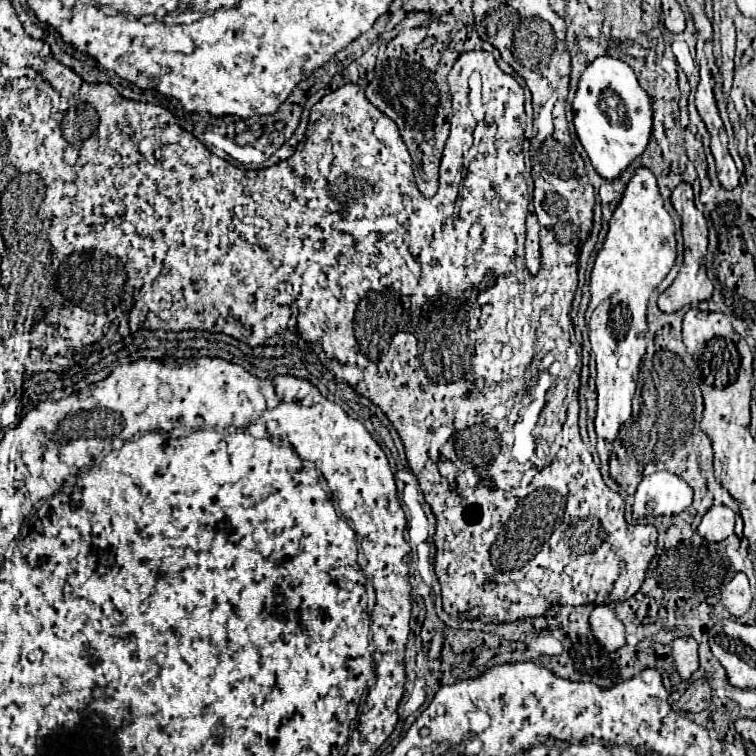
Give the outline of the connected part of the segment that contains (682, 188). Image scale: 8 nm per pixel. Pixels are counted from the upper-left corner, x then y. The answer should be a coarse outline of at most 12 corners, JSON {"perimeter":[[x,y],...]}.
{"perimeter":[[689,183],[671,203],[683,219],[685,261],[657,299],[663,313],[711,299],[707,223]]}

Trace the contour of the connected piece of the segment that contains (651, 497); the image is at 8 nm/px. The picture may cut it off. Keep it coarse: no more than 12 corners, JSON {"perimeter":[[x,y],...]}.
{"perimeter":[[669,471],[645,477],[633,519],[677,515],[693,489]]}

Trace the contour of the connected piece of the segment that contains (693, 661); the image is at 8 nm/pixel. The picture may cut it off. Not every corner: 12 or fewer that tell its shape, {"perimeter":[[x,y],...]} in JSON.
{"perimeter":[[679,637],[671,643],[681,679],[699,669],[697,641]]}

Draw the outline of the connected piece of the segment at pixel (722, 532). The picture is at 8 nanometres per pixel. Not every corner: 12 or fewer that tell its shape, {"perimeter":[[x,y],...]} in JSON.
{"perimeter":[[711,507],[699,525],[707,541],[723,541],[734,532],[735,512]]}

